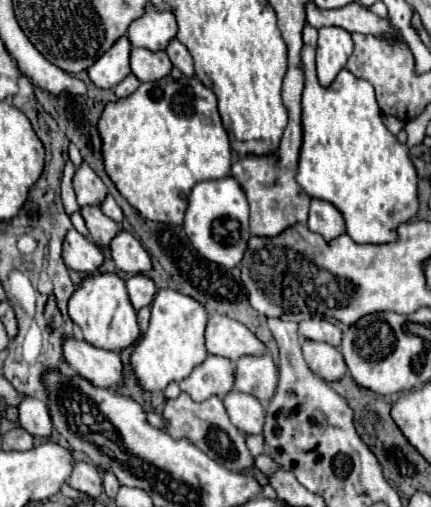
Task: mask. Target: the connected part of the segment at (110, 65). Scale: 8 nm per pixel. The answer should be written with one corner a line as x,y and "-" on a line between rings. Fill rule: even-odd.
121,37
103,57
99,57
95,61
95,65
91,69
87,69
89,79
101,89
115,87
131,73
129,53
131,53
131,43
127,37

